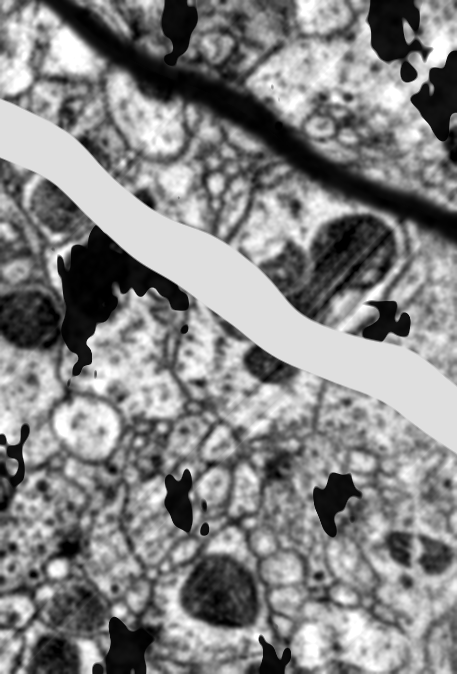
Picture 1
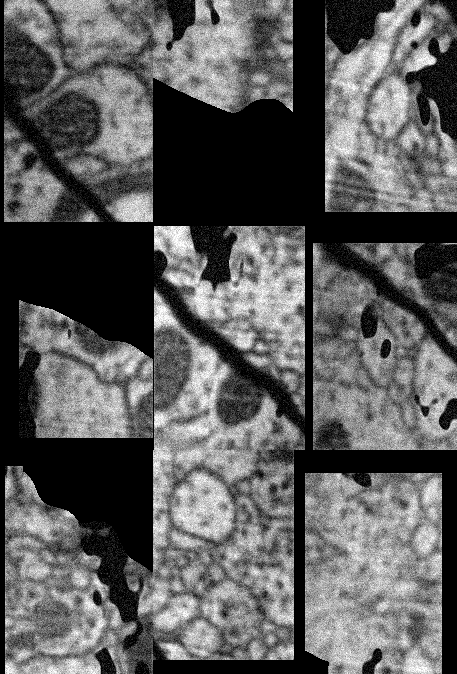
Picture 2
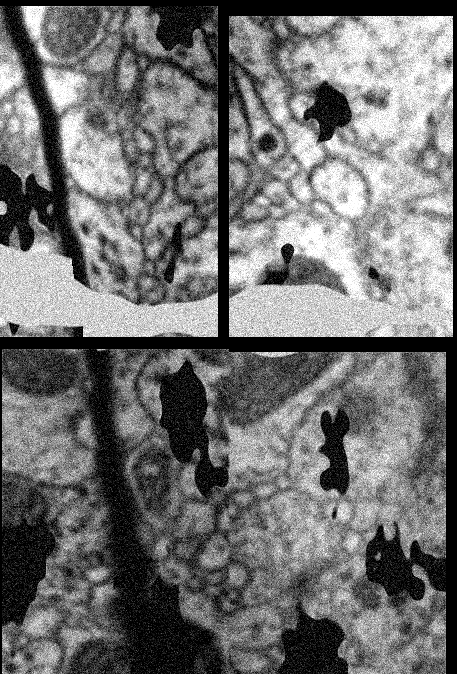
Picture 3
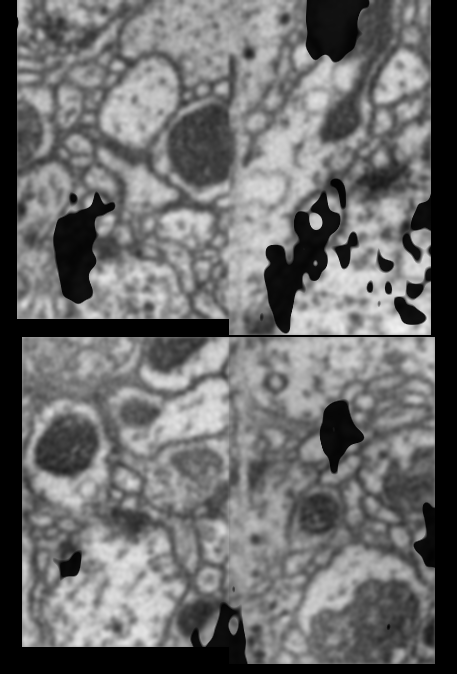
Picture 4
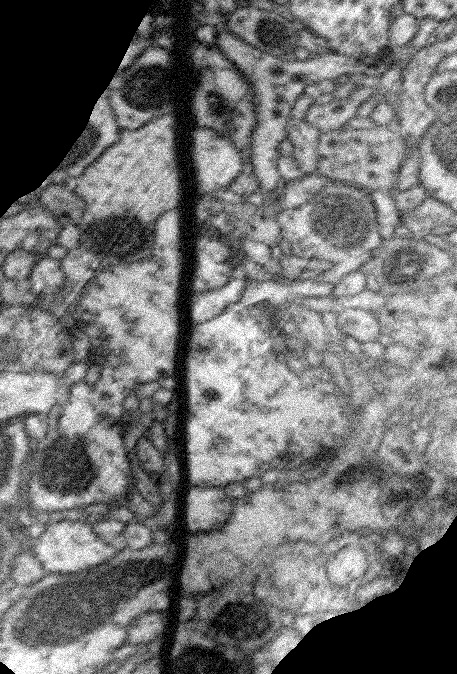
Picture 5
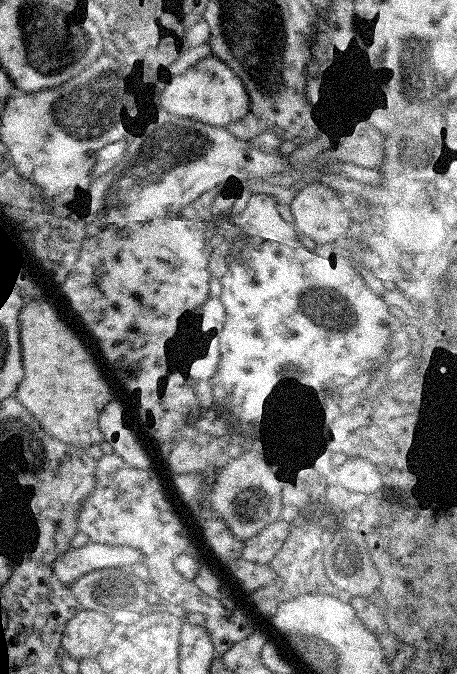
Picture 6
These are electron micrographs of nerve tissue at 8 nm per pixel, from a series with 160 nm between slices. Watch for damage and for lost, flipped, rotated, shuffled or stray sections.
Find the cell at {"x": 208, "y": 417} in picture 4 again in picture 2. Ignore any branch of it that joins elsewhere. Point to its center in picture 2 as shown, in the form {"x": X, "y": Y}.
{"x": 104, "y": 112}

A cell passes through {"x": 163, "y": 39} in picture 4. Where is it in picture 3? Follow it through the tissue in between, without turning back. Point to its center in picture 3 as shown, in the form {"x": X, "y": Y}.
{"x": 22, "y": 393}

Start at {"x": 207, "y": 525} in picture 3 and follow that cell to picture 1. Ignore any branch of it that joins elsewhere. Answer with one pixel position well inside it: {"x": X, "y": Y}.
{"x": 212, "y": 486}

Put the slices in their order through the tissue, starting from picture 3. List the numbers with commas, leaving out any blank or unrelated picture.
3, 1, 2, 6, 5, 4

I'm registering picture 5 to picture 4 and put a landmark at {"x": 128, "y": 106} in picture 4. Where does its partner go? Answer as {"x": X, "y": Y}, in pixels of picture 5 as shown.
{"x": 216, "y": 161}

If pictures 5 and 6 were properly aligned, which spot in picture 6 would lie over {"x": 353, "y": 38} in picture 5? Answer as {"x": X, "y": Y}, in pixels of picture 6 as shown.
{"x": 171, "y": 628}

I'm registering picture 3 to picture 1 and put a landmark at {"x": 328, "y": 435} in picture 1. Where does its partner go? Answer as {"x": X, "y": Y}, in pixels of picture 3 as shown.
{"x": 294, "y": 491}

